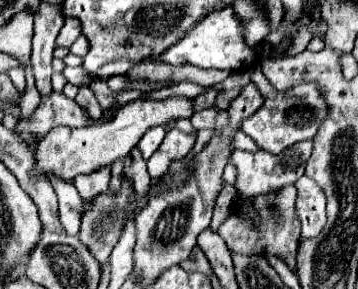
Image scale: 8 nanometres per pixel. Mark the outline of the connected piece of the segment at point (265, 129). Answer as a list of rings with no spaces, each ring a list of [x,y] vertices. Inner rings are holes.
[[[251,66],[253,78],[263,94],[263,106],[247,120],[243,120],[243,132],[255,140],[255,144],[271,154],[279,154],[285,148],[301,142],[301,140],[313,140],[317,134],[317,128],[325,120],[325,100],[321,98],[321,92],[317,86],[305,86],[299,84],[297,88],[291,88],[289,92],[277,92],[269,80],[265,80],[263,72],[257,66]]]

